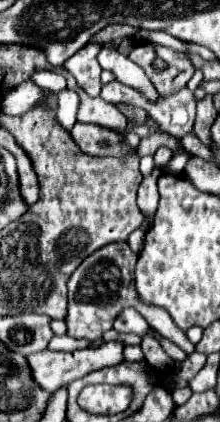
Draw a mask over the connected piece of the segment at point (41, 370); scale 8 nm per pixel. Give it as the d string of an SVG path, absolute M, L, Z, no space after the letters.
M108 341L108 343L102 343L100 347L88 347L88 349L70 351L70 353L58 353L58 351L44 349L44 351L36 353L36 355L30 355L28 357L28 363L32 367L32 373L34 373L36 383L44 391L52 393L58 387L68 385L74 379L80 379L80 377L88 375L90 371L96 371L96 369L104 369L104 367L112 367L116 363L122 363L124 361L124 353L122 351L124 351L124 343L122 341Z

